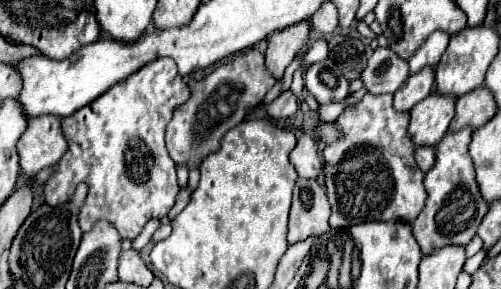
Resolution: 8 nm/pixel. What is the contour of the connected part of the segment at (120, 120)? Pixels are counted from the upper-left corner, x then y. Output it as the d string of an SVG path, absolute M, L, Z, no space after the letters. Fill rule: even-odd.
M162 57L146 63L122 83L106 91L98 101L78 109L74 117L62 119L68 151L58 161L54 177L44 185L46 203L58 205L70 199L78 183L88 185L86 203L80 209L80 227L90 231L98 219L110 221L122 239L134 241L154 217L166 217L178 193L176 165L164 145L164 129L174 107L190 99L176 63Z

